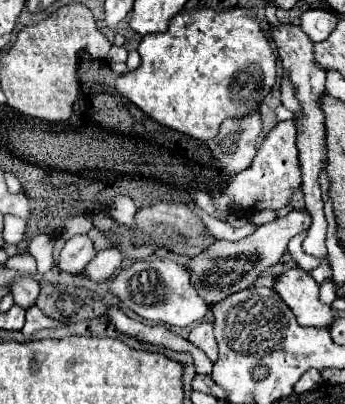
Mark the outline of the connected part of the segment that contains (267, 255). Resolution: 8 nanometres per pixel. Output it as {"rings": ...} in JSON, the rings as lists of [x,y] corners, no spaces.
{"rings":[[[293,210],[289,212],[285,218],[277,218],[269,224],[263,224],[255,230],[255,234],[251,234],[249,238],[243,238],[239,242],[227,242],[227,240],[217,240],[213,246],[209,246],[205,252],[201,252],[199,256],[189,258],[187,268],[191,270],[191,276],[195,280],[195,286],[199,288],[199,296],[213,306],[215,302],[221,302],[223,298],[249,288],[259,274],[277,264],[279,258],[287,252],[287,242],[299,234],[305,232],[311,226],[311,216],[307,210],[299,212]]]}

